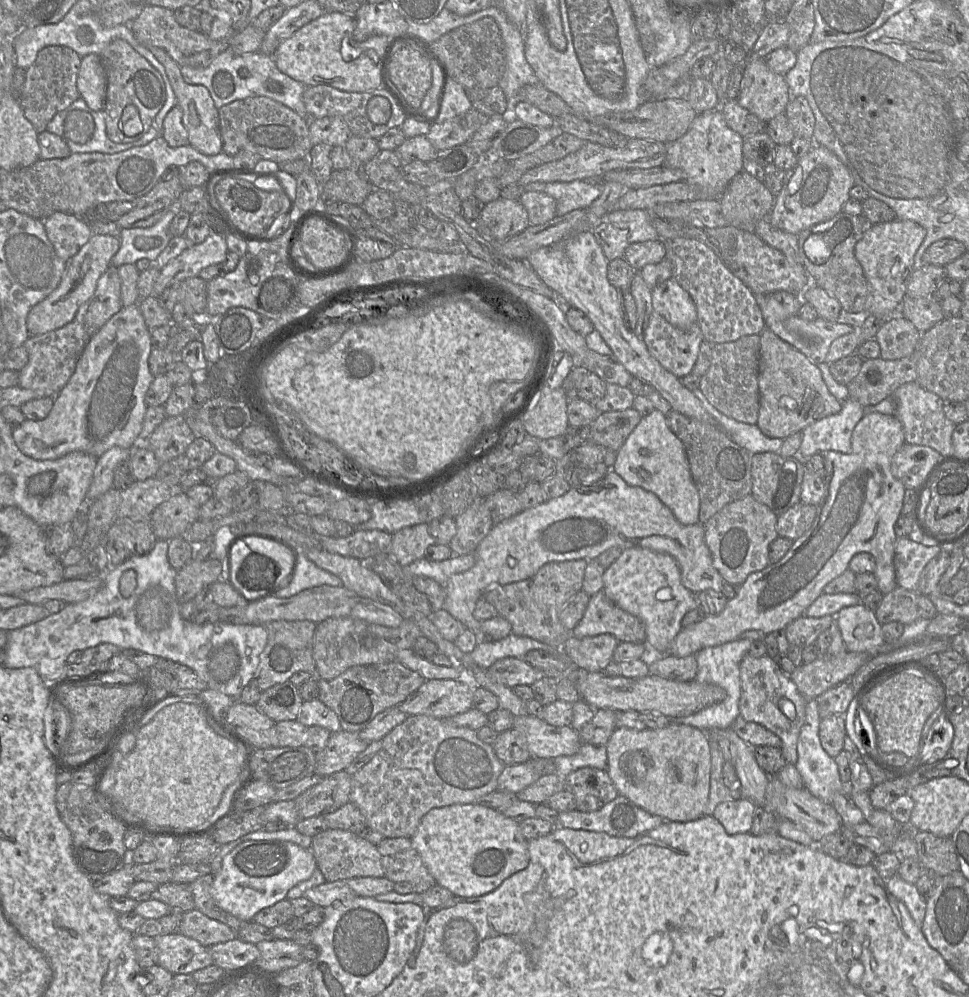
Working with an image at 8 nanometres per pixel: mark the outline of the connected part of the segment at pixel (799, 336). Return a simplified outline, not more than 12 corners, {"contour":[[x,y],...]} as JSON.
{"contour":[[754,294],[765,326],[818,365],[853,326],[790,315]]}

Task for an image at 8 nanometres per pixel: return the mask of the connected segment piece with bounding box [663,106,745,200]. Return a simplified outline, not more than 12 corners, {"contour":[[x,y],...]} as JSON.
{"contour":[[720,110],[666,145],[665,167],[720,199],[743,170],[741,135]]}

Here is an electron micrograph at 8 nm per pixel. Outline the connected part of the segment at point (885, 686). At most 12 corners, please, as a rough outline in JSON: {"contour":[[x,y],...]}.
{"contour":[[910,667],[862,699],[883,758],[918,763],[942,692]]}

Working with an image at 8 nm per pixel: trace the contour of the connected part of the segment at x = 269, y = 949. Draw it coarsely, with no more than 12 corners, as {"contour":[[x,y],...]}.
{"contour":[[291,939],[257,943],[250,961],[271,975],[304,960],[303,946]]}

